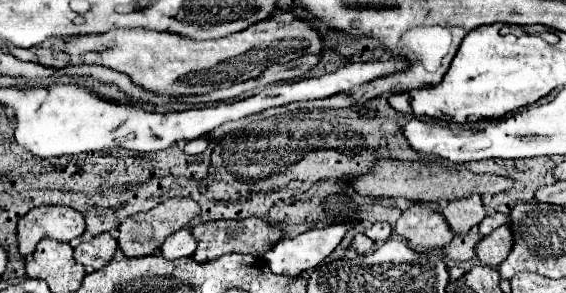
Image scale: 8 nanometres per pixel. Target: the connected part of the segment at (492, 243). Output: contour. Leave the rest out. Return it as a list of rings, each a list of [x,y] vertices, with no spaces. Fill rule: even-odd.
[[[507,223],[507,225],[499,227],[497,231],[493,231],[491,235],[487,235],[487,237],[483,237],[479,241],[479,245],[477,245],[477,257],[485,265],[497,267],[511,253],[511,243],[513,243],[513,235],[511,235],[511,227]]]

